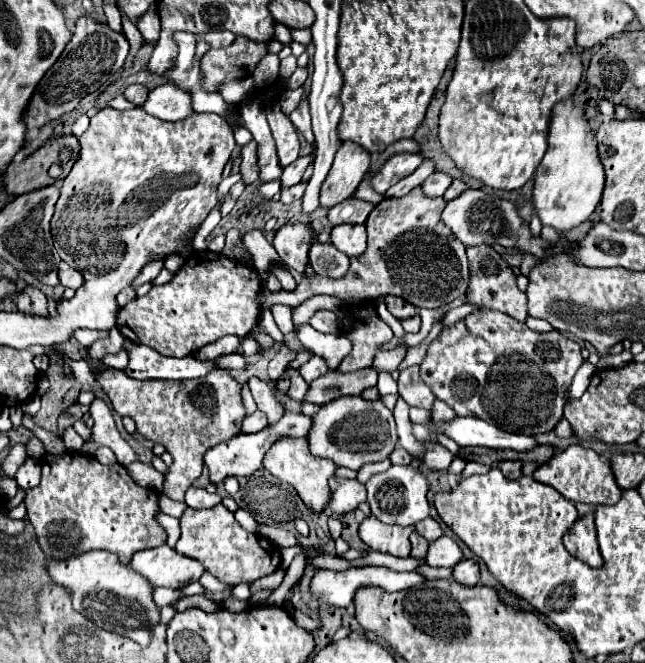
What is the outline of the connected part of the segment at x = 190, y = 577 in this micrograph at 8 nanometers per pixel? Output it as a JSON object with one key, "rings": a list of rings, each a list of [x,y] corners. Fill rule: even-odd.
{"rings":[[[167,544],[135,552],[129,566],[131,570],[145,576],[153,586],[165,588],[181,588],[199,580],[199,576],[205,572],[197,560],[179,554]]]}

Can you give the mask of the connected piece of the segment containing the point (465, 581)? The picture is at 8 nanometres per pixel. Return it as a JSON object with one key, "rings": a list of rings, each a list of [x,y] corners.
{"rings":[[[461,560],[455,568],[453,568],[453,576],[455,582],[463,584],[463,586],[475,586],[479,582],[479,566],[473,560]]]}

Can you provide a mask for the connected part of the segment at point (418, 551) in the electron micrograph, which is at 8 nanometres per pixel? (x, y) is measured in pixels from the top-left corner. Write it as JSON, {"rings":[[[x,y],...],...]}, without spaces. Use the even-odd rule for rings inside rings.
{"rings":[[[413,532],[411,534],[411,556],[413,558],[425,558],[425,554],[427,554],[427,548],[429,548],[429,542],[423,538],[423,536],[419,536],[417,532]]]}

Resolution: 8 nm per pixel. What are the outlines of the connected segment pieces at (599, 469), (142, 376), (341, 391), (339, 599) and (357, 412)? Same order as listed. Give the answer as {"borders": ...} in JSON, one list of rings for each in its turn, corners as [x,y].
{"borders":[[[[569,446],[563,452],[555,454],[549,462],[541,464],[535,470],[533,478],[553,486],[559,494],[563,494],[571,502],[587,502],[597,506],[597,504],[617,504],[617,500],[621,498],[621,490],[615,482],[609,464],[605,464],[595,450],[583,446]]],[[[125,339],[123,348],[129,352],[129,364],[124,369],[137,380],[191,380],[207,374],[213,362],[201,362],[195,356],[163,356],[153,348]]],[[[373,368],[347,374],[335,370],[335,372],[329,372],[309,384],[309,392],[307,392],[305,402],[325,404],[337,396],[361,394],[363,390],[375,387],[375,382],[377,382],[377,372]]],[[[363,566],[363,568],[349,568],[349,570],[325,570],[325,568],[319,568],[313,578],[311,578],[311,596],[319,602],[325,602],[329,606],[335,606],[335,608],[347,608],[351,602],[353,602],[353,594],[357,588],[361,586],[379,586],[387,592],[395,592],[395,590],[405,590],[405,588],[411,588],[411,586],[417,586],[421,584],[425,578],[419,576],[417,572],[393,572],[389,568],[383,568],[383,566]]],[[[339,398],[325,404],[313,416],[313,428],[307,436],[313,456],[331,458],[337,466],[359,470],[367,462],[379,462],[389,458],[397,444],[393,412],[383,406],[381,400],[367,402],[357,398]]]]}

